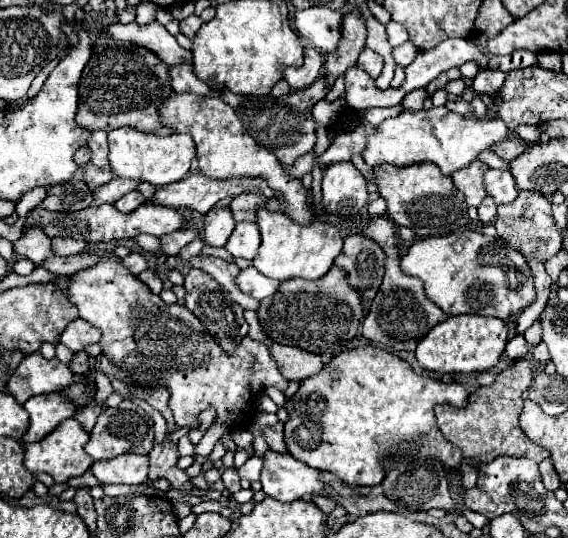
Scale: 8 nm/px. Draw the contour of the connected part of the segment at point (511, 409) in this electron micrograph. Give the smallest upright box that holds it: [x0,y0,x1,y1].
[435,359,549,489]

